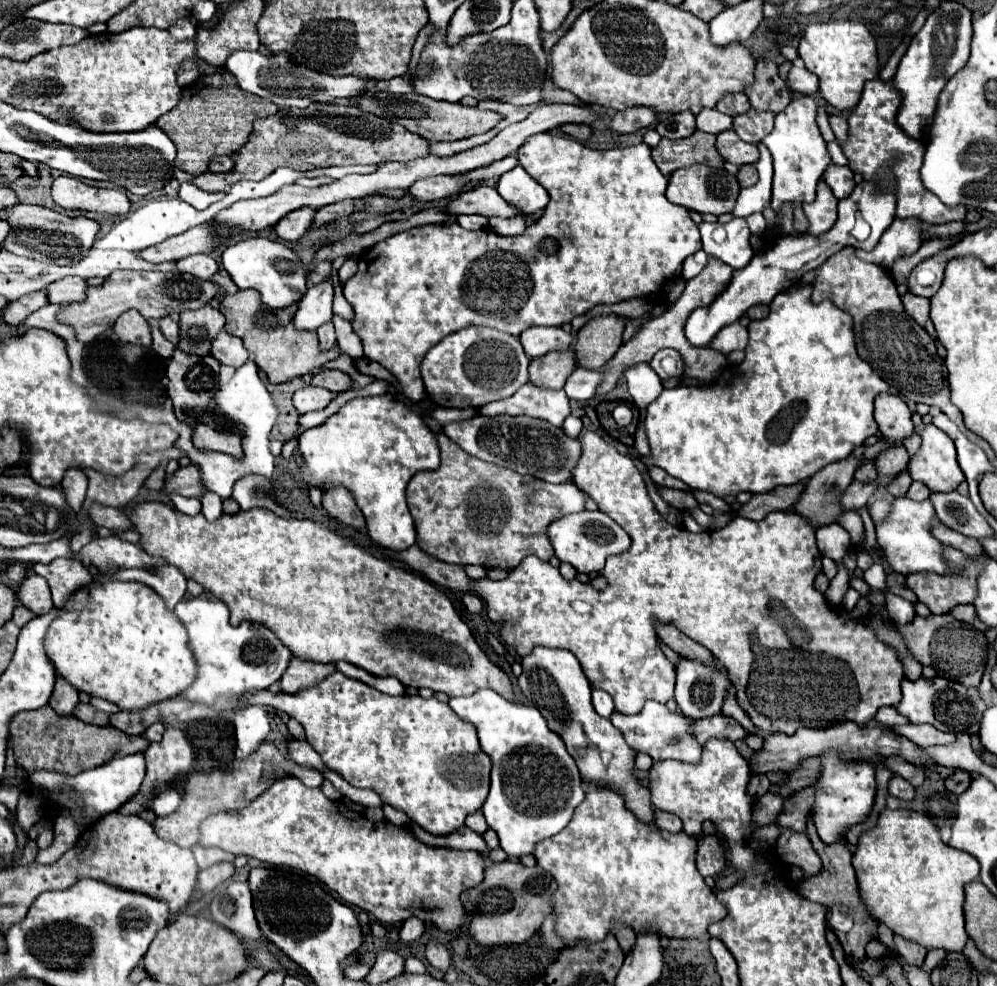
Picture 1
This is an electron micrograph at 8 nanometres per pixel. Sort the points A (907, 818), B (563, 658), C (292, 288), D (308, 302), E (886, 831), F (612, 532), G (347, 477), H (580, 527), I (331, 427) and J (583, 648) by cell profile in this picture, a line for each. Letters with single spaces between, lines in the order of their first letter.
A E
B
C
D
F H
G I
J

